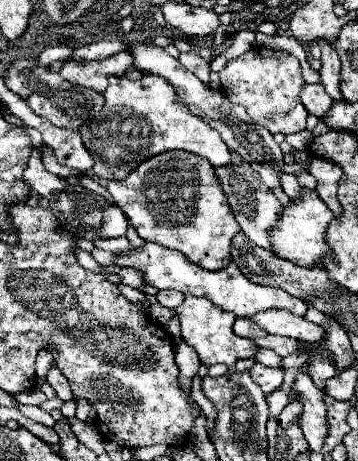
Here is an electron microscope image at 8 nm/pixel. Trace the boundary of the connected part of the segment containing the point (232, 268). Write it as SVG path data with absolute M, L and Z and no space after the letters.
M147 242L143 248L135 248L129 254L121 254L117 258L117 264L141 270L145 274L147 284L155 286L157 290L179 290L187 296L201 296L201 298L211 300L221 310L239 310L239 316L255 316L255 314L265 312L269 308L283 308L283 310L289 310L297 316L303 316L307 310L305 302L301 302L295 296L289 296L285 290L261 286L261 284L255 284L249 278L245 278L235 262L231 262L223 270L207 272L207 270L199 268L197 264L193 264L185 254L179 254L177 250Z

